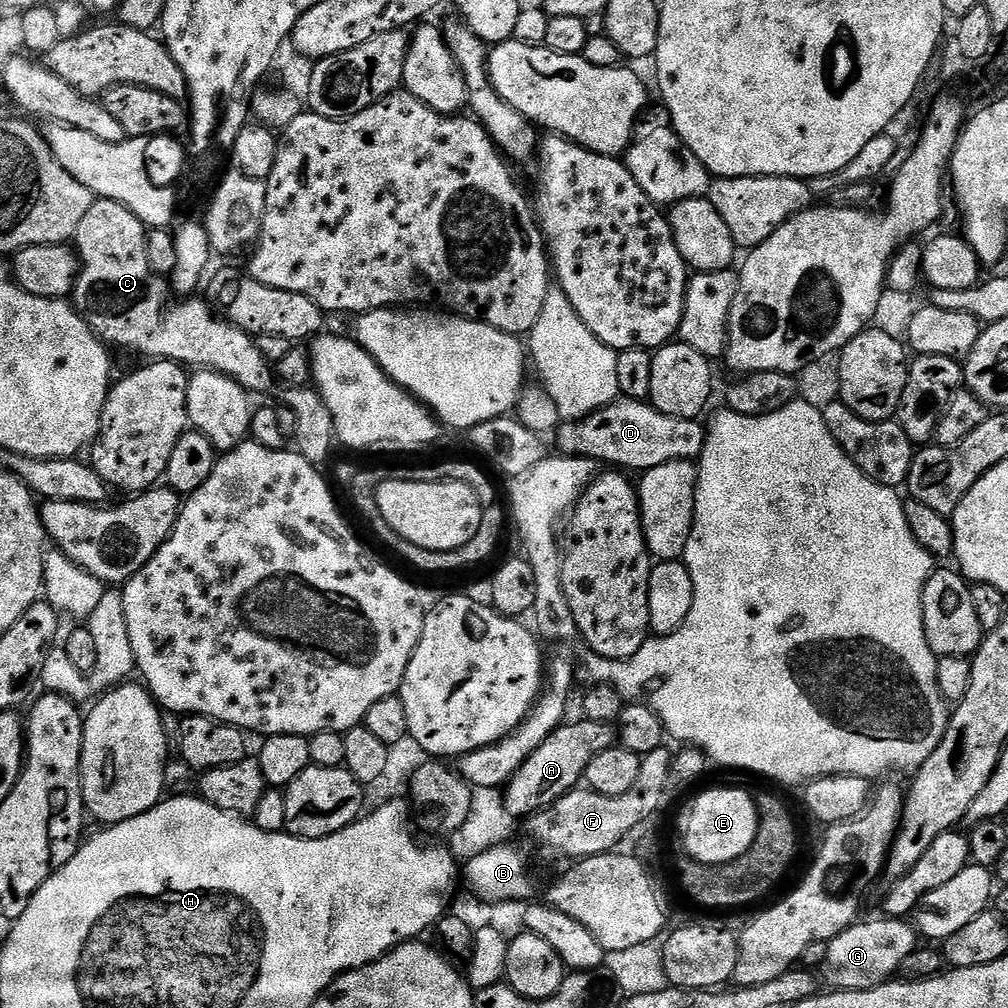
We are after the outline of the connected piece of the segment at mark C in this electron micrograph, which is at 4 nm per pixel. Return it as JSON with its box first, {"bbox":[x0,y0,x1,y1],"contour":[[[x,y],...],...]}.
{"bbox":[70,199,274,393],"contour":[[[93,199],[86,218],[82,218],[74,237],[74,251],[78,257],[78,275],[70,297],[80,317],[92,327],[93,332],[105,345],[116,348],[129,348],[132,352],[141,352],[144,358],[170,360],[174,364],[187,366],[192,370],[208,369],[229,376],[249,393],[264,392],[274,384],[274,368],[258,350],[255,339],[221,318],[203,299],[188,298],[176,302],[169,312],[160,316],[160,308],[168,304],[170,284],[165,277],[153,272],[146,258],[145,225],[124,204],[113,200]]]}

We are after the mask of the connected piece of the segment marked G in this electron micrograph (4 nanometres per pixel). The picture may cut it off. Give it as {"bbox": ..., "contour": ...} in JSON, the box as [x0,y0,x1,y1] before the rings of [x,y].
{"bbox":[822,919,918,992],"contour":[[[879,919],[872,920],[869,924],[857,922],[828,941],[829,950],[822,967],[822,980],[829,989],[864,992],[891,981],[899,973],[906,954],[910,954],[918,946],[918,933],[907,919]]]}

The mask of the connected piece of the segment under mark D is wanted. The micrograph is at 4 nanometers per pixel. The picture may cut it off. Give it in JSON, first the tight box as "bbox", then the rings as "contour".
{"bbox":[554,398,706,474],"contour":[[[617,398],[613,404],[590,414],[585,420],[561,423],[554,437],[561,448],[559,451],[565,457],[584,457],[616,470],[633,468],[636,474],[643,474],[649,468],[657,468],[666,462],[695,461],[699,458],[706,435],[705,425],[700,423],[699,419],[674,418],[670,414],[662,414],[643,400]]]}

